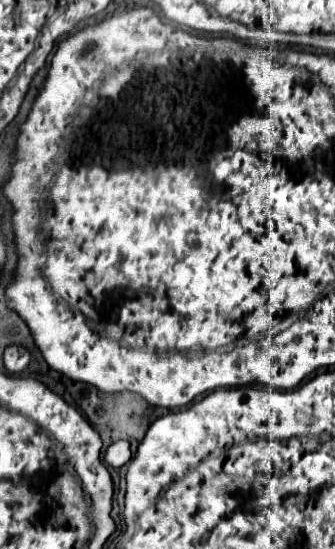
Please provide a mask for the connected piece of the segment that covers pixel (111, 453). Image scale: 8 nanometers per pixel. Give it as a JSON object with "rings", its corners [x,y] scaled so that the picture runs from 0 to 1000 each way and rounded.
{"rings":[[[346,803],[334,807],[322,818],[316,818],[316,829],[310,829],[310,840],[334,851],[364,851],[388,840],[388,807],[382,803]]]}

